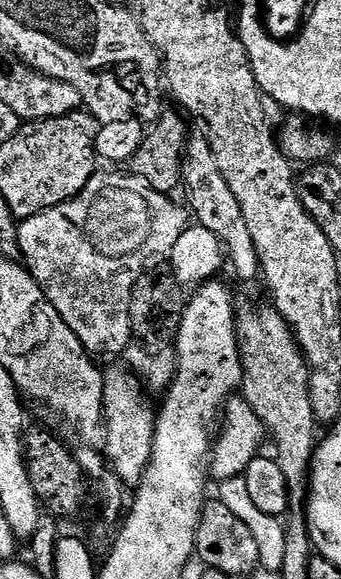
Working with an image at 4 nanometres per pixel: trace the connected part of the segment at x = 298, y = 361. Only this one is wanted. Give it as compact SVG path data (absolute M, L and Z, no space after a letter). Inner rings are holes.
M274 304L255 305L252 309L240 308L237 313L237 328L239 330L239 354L243 356L243 388L245 400L249 407L263 421L264 430L275 436L278 445L275 462L282 471L289 490L289 509L293 514L306 510L309 499L309 472L314 462L315 451L318 448L319 434L317 422L312 409L311 372L291 326Z

